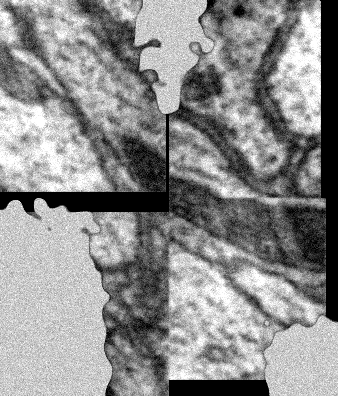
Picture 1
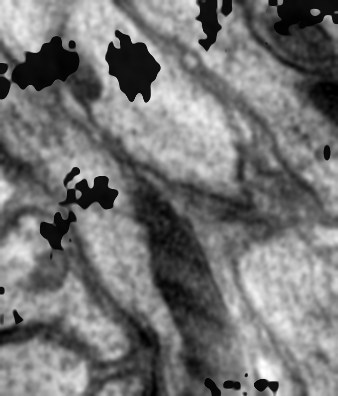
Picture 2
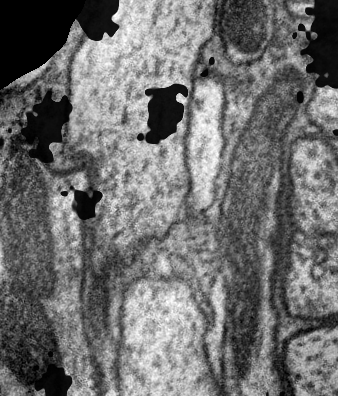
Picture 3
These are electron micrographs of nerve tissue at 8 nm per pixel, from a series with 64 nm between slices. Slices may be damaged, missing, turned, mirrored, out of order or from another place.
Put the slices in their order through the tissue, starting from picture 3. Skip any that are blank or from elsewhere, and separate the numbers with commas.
3, 1, 2

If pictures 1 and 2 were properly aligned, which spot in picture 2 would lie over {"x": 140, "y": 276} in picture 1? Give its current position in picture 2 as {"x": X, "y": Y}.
{"x": 241, "y": 191}

